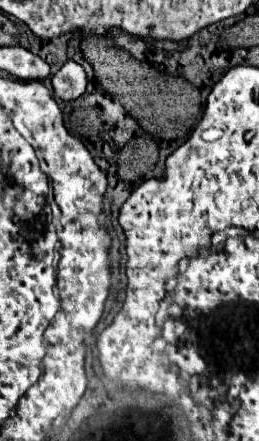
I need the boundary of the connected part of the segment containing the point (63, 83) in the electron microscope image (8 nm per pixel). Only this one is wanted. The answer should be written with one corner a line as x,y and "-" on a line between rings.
68,60
54,76
52,76
52,86
54,86
54,96
60,100
76,100
86,92
88,78
86,72
80,64
74,60

